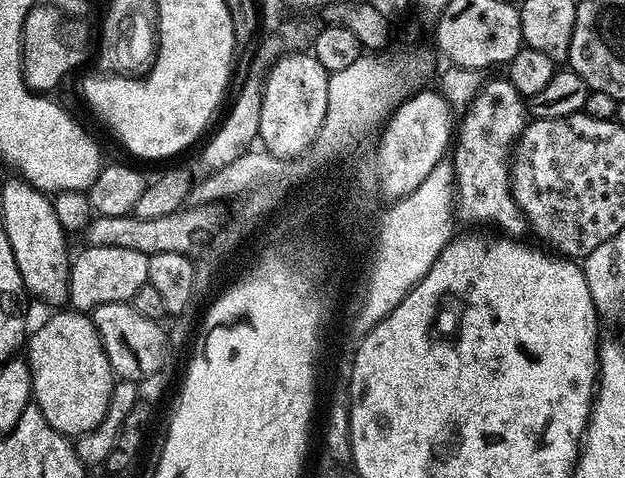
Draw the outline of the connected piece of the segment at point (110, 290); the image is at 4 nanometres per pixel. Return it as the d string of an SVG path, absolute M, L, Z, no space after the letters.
M87 246L84 249L71 261L69 304L72 309L87 314L102 304L131 302L147 283L148 253L121 246Z

